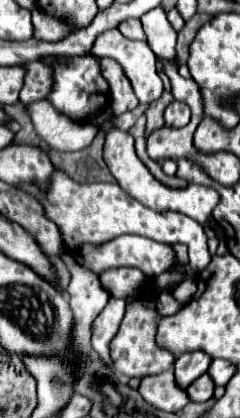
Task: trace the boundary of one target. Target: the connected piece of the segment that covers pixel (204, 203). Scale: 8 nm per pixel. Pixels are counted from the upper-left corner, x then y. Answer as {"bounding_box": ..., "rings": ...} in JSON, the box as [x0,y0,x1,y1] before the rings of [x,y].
{"bounding_box":[100,117,218,223],"rings":[[[108,117],[100,129],[106,133],[106,145],[104,145],[104,161],[110,161],[110,173],[116,177],[118,185],[136,201],[140,201],[142,205],[154,209],[154,211],[180,211],[192,219],[196,219],[198,223],[208,223],[212,217],[212,211],[218,203],[218,193],[214,189],[208,189],[204,185],[188,185],[182,191],[176,189],[168,189],[164,187],[160,181],[156,181],[150,171],[146,169],[146,165],[138,159],[136,151],[134,151],[134,143],[130,141],[130,133],[128,131],[120,131],[118,127],[114,127],[112,117]]]}

